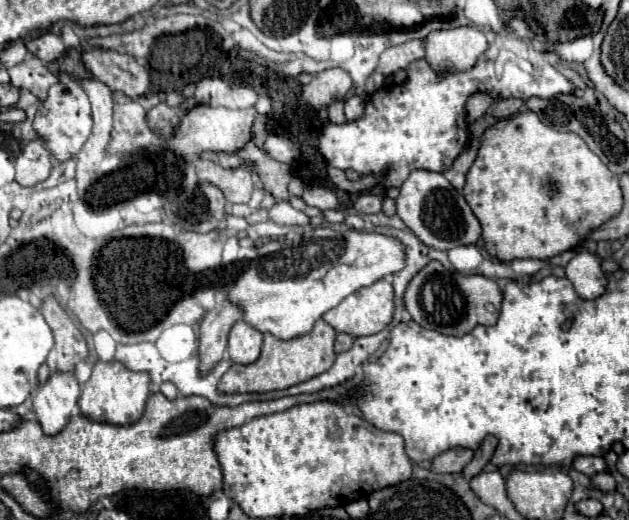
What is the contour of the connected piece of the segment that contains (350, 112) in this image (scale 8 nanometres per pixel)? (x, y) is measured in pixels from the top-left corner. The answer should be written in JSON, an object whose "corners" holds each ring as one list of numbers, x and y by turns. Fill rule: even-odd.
{"corners":[[360,96,348,98,346,106,344,106,344,114,346,116,354,116,354,120,358,120,364,114,364,100]]}

